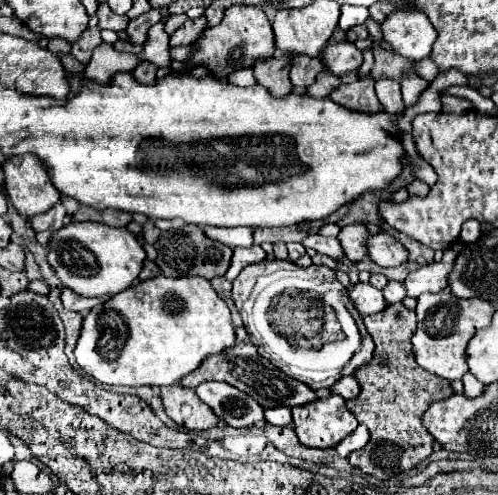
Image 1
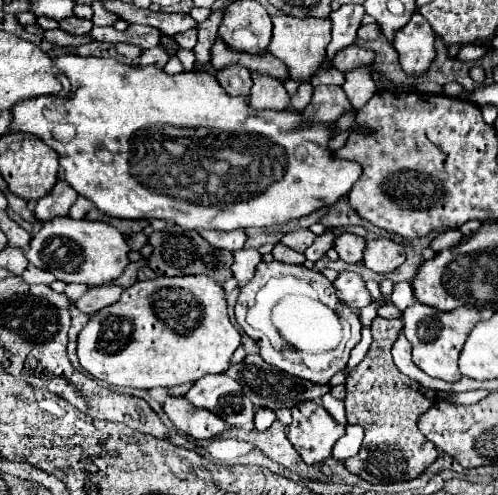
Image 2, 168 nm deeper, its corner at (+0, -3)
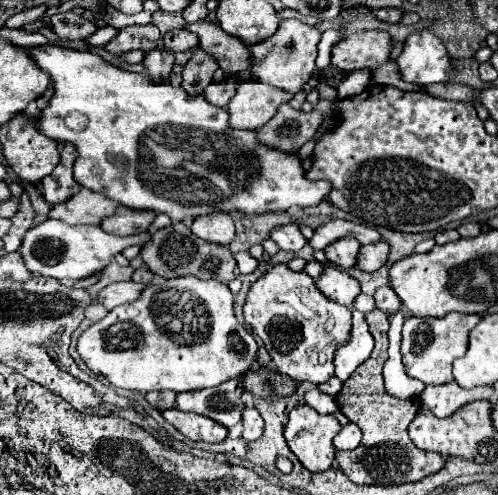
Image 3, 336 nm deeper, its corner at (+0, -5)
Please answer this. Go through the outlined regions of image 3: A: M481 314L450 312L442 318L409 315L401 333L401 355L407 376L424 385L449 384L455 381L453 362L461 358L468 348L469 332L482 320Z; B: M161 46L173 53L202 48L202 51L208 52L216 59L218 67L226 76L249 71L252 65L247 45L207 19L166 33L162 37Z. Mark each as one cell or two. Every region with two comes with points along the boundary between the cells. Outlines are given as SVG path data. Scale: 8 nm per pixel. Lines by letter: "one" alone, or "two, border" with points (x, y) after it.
A: one
B: two, border (182, 27), (192, 31), (197, 36), (199, 46)

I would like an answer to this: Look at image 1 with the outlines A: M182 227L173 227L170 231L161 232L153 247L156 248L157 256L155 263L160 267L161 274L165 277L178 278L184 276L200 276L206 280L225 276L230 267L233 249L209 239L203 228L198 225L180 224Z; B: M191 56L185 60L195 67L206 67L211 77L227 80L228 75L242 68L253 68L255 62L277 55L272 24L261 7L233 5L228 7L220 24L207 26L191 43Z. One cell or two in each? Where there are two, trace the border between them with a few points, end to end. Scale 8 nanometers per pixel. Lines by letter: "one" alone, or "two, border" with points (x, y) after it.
A: one
B: one

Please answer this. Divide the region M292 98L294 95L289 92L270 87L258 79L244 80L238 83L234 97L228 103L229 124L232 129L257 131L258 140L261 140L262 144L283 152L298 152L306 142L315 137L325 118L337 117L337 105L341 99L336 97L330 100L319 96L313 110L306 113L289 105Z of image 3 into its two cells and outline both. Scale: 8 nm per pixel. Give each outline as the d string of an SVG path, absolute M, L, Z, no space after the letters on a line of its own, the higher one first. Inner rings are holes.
M258 79L238 83L227 110L232 129L258 131L273 120L281 104L289 104L294 95L270 87Z
M319 96L311 112L281 104L273 120L257 131L258 140L283 152L298 152L306 142L315 137L325 118L337 117L339 97L330 100Z

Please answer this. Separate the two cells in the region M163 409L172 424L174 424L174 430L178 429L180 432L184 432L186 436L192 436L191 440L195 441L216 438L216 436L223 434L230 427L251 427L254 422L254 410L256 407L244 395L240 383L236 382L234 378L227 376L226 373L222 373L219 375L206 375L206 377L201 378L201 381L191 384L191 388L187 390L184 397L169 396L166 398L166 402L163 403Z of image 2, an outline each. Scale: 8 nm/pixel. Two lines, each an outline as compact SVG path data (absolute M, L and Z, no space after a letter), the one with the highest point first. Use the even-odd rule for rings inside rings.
M226 373L206 375L201 381L191 384L183 398L191 406L212 412L228 428L248 428L253 425L256 407L244 395L240 383Z
M169 396L163 403L163 409L174 424L174 430L178 429L186 436L192 436L192 441L216 438L228 429L218 416L191 406L183 397Z

